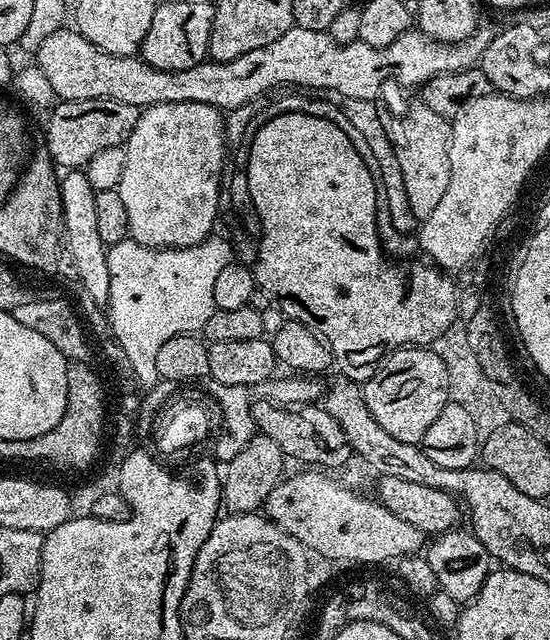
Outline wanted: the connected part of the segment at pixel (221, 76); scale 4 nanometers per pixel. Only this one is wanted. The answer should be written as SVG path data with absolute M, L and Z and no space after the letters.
M294 25L278 39L268 43L267 46L258 47L248 51L231 61L215 61L207 59L196 67L188 67L184 71L164 71L157 69L142 60L141 56L125 57L112 55L108 51L100 51L84 35L80 35L73 27L63 27L48 35L36 50L36 68L44 71L44 79L52 83L52 91L58 101L79 101L80 99L108 99L116 103L128 103L145 107L159 105L160 103L208 103L223 111L231 111L252 103L260 95L270 89L283 87L297 87L303 91L326 91L322 89L335 89L339 98L347 97L350 101L374 101L382 93L382 84L389 77L398 73L398 81L402 85L415 85L421 87L428 83L428 79L436 79L436 75L448 75L456 71L464 71L479 64L484 47L494 38L495 30L480 27L476 32L458 45L444 45L440 41L433 41L424 35L421 29L412 27L396 43L388 43L388 47L368 47L363 41L349 41L340 44L332 39L329 32L321 29L305 29Z

